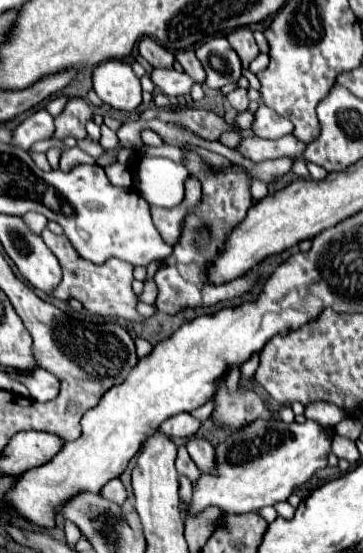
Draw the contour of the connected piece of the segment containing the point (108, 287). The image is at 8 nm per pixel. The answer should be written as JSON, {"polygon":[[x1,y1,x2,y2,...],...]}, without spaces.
{"polygon":[[48,229,42,231,44,243,50,247,50,251,58,257,62,267,62,281,54,287,54,293,50,293,54,299,70,301,78,299,86,311,102,317,120,317,130,323,142,323,144,317,136,311,138,297,132,291,132,265,120,259,108,259,104,265,94,265,86,259,82,259,70,241,66,241,66,235,54,235]]}

